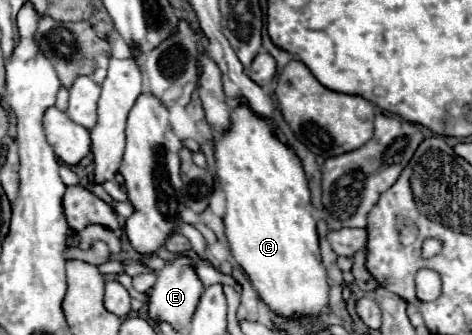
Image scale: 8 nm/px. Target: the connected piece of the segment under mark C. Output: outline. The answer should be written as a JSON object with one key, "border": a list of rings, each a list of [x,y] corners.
{"border":[[[246,99],[230,111],[230,125],[214,139],[216,175],[226,195],[224,227],[230,251],[238,265],[248,273],[260,299],[280,315],[318,315],[328,311],[328,281],[320,259],[316,219],[312,217],[310,189],[300,157],[290,145],[284,145],[276,133],[270,117],[258,115],[250,109]]]}

